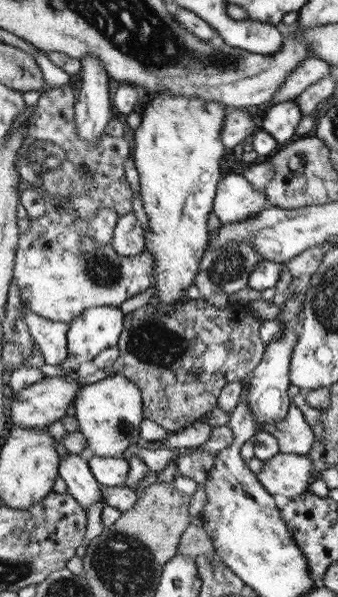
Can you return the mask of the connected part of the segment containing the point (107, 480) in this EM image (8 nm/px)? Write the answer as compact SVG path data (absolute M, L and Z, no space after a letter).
M99 457L86 458L91 473L99 485L119 487L125 485L129 473L129 462L125 458Z

